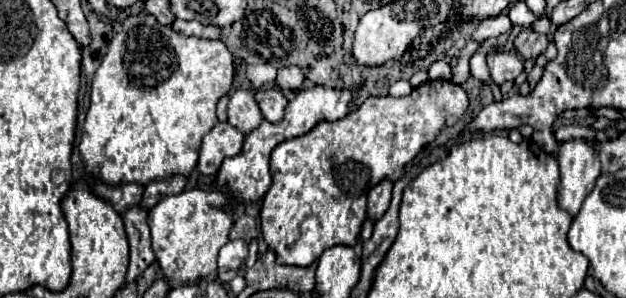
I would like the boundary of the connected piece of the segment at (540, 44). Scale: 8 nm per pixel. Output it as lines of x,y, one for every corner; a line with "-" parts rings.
522,29
520,35
514,39
514,47
522,59
536,59
546,51
546,45
546,35
538,35
532,29

